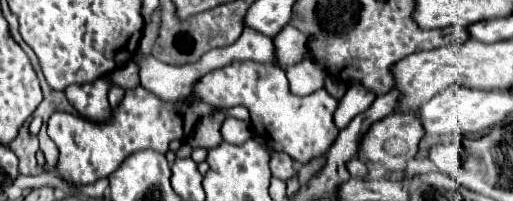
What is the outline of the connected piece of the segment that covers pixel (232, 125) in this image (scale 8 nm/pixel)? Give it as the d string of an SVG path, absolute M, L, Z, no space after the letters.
M228 116L222 122L220 134L222 134L224 142L228 142L228 144L244 144L252 136L252 126L250 126L250 122L242 122L242 120Z

